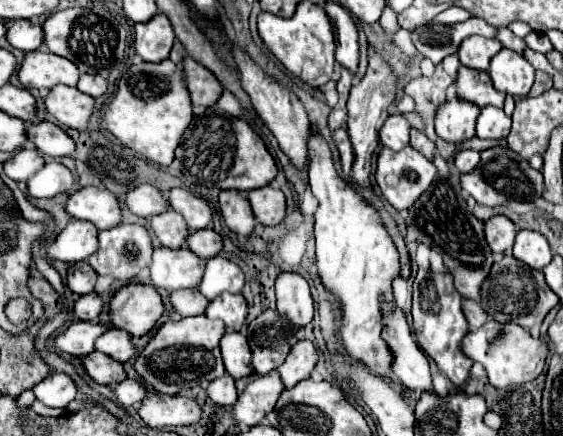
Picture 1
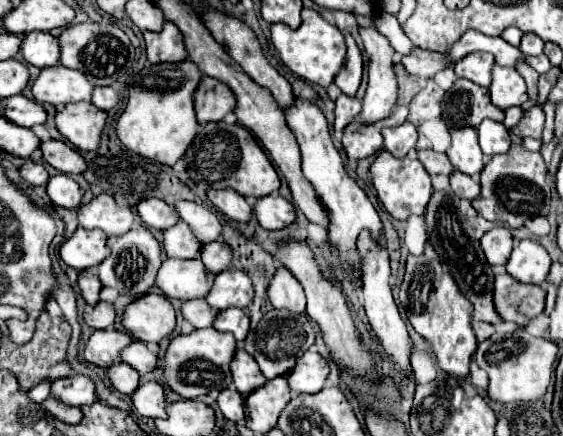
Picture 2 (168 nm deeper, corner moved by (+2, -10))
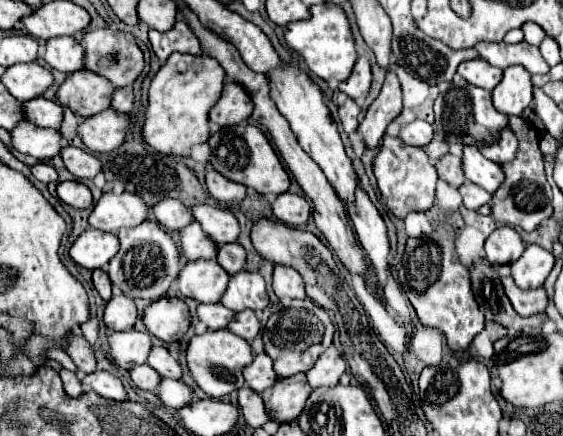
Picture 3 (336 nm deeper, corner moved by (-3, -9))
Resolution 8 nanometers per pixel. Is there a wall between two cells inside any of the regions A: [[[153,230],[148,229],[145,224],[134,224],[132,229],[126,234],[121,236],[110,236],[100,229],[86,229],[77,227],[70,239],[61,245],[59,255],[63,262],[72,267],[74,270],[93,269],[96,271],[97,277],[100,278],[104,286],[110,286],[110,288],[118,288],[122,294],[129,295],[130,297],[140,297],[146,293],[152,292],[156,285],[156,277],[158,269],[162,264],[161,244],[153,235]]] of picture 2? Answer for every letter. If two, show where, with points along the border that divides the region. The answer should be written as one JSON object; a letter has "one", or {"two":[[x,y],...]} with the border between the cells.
{"A":{"two":[[108,237],[106,239],[108,254],[94,269]]}}

